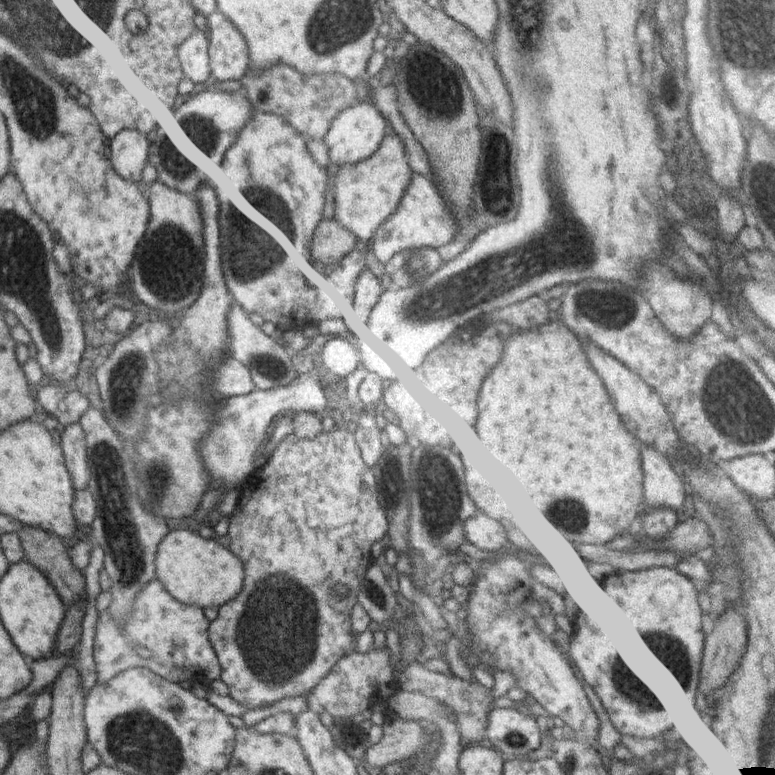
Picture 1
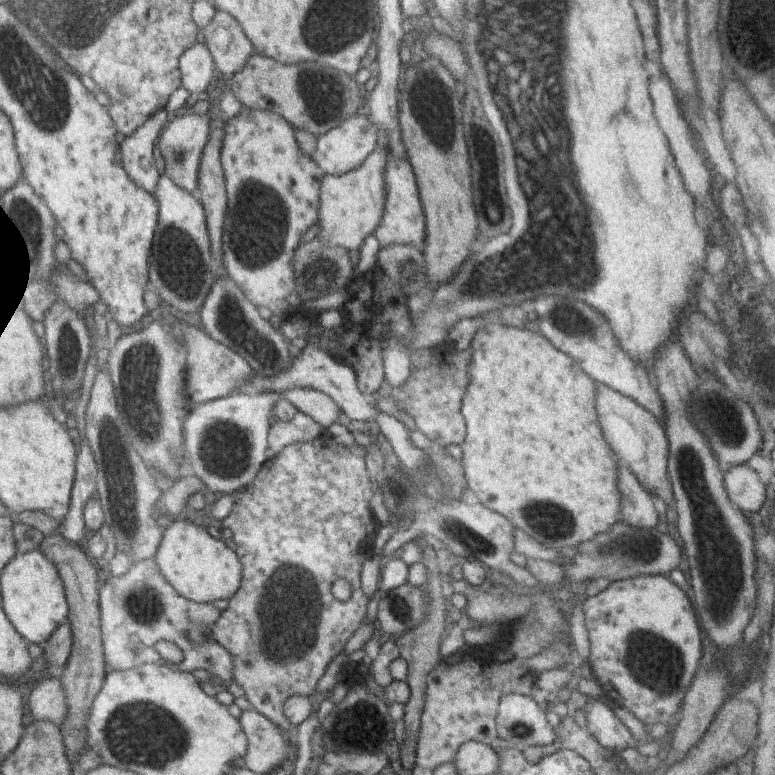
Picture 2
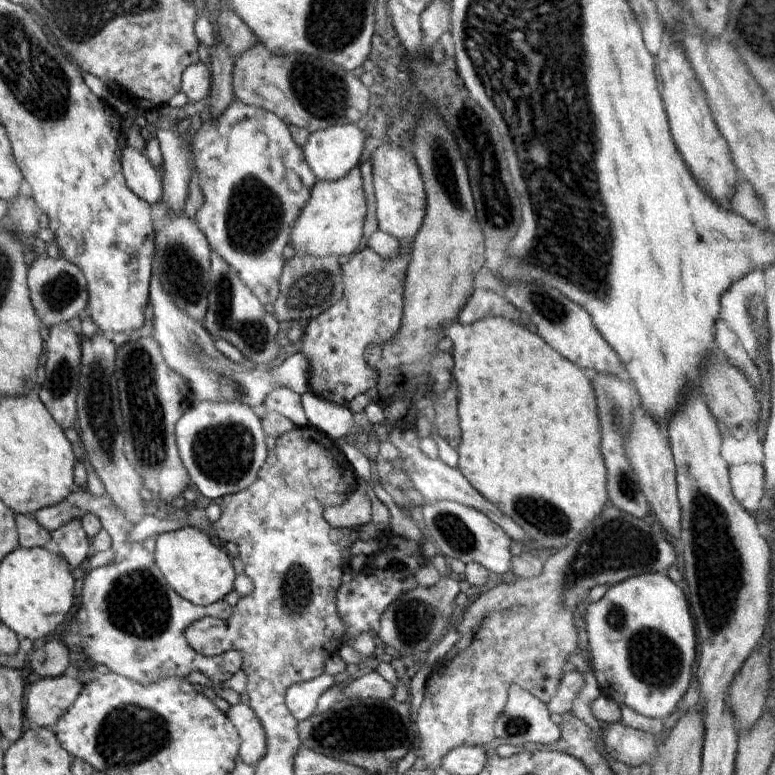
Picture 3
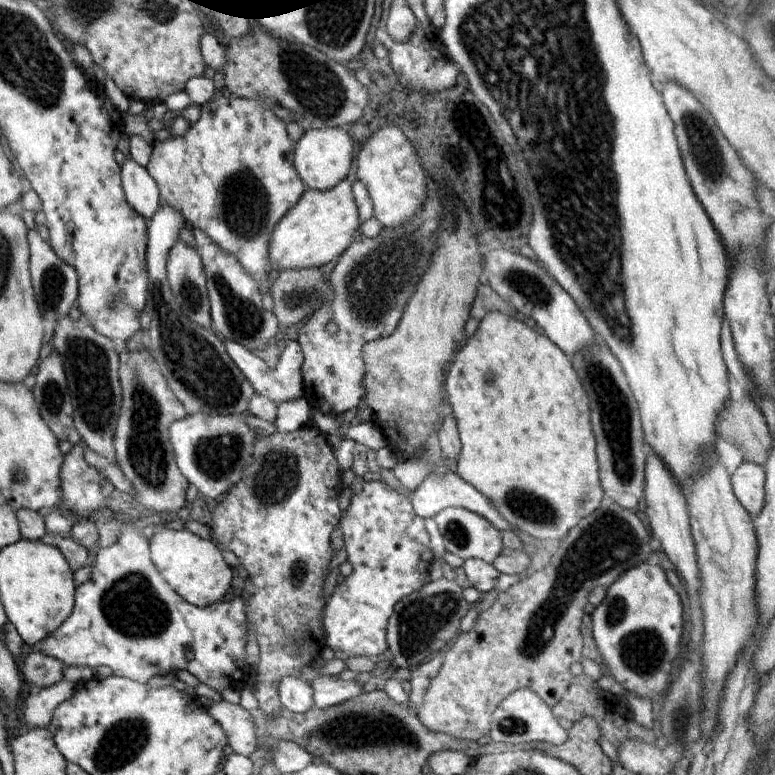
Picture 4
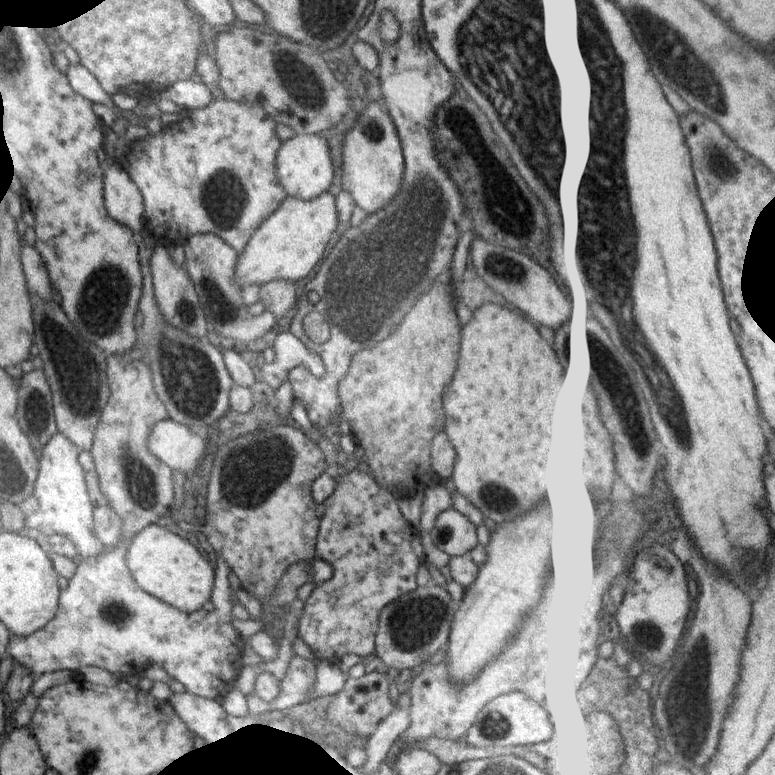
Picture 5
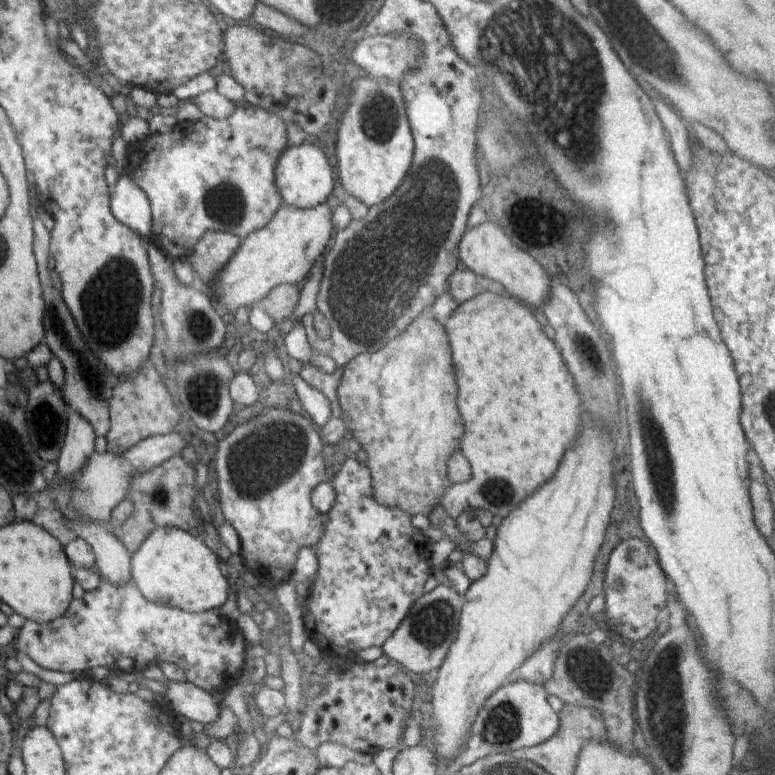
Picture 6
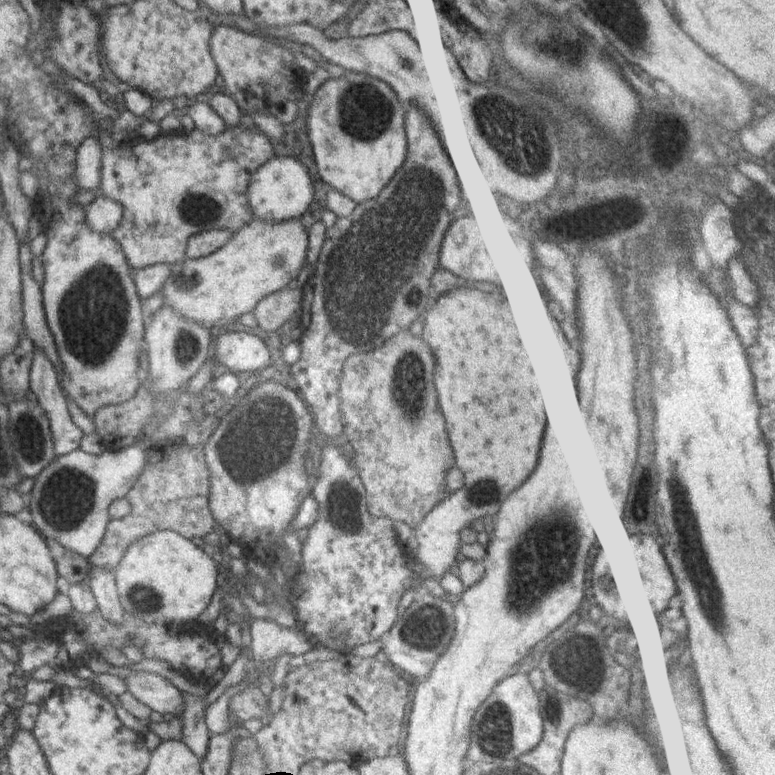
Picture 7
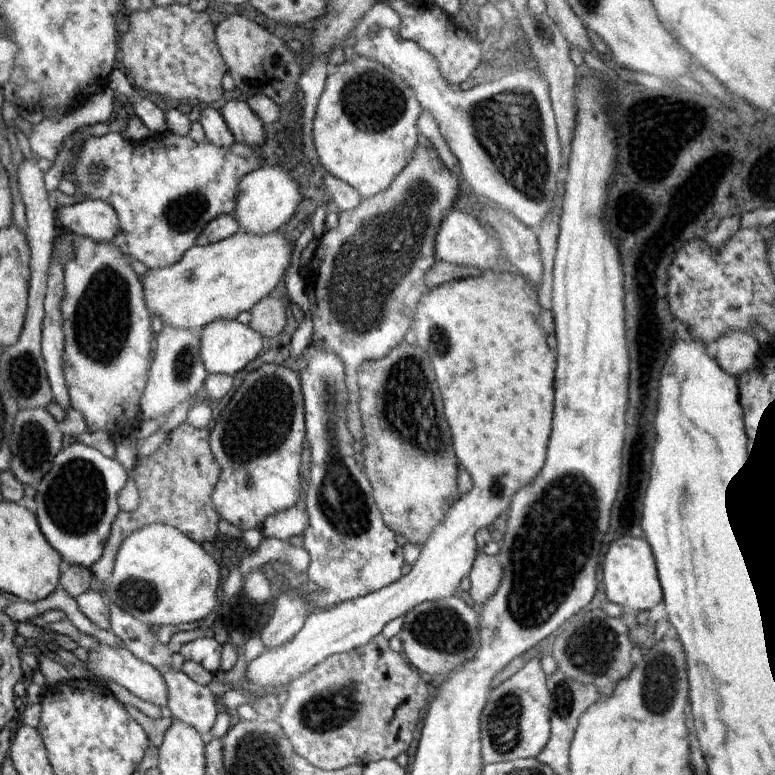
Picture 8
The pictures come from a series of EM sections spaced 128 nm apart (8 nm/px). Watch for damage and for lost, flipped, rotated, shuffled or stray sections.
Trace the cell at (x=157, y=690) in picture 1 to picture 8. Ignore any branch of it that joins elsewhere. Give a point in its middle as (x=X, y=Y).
(x=94, y=745)

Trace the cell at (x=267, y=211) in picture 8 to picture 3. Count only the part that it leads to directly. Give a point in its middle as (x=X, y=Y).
(x=332, y=154)

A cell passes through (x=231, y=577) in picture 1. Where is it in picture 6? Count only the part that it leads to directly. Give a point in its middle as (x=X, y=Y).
(x=174, y=568)

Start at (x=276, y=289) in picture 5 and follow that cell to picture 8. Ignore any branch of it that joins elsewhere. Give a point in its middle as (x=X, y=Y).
(x=269, y=318)

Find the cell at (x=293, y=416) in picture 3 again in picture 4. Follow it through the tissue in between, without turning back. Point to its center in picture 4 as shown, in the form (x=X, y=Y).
(x=283, y=384)

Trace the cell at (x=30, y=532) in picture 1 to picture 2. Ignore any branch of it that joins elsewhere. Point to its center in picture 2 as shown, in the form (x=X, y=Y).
(x=85, y=673)

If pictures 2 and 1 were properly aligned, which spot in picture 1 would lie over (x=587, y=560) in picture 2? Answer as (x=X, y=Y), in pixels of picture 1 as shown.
(x=597, y=551)

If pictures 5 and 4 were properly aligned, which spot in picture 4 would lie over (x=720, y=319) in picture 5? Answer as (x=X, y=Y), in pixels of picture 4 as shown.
(x=710, y=319)

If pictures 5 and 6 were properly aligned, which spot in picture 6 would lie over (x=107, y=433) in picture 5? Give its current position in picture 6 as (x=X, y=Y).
(x=121, y=433)

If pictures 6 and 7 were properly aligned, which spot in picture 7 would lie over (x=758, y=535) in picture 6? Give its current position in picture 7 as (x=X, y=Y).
(x=771, y=530)

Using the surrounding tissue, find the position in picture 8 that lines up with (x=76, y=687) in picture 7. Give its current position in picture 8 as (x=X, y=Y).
(x=86, y=684)

